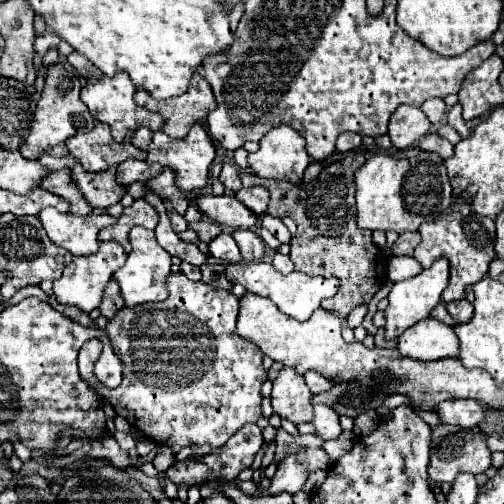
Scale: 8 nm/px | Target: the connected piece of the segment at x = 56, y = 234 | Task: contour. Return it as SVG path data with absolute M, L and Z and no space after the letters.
M48 207L48 209L40 211L38 219L42 221L44 231L48 233L50 241L54 245L58 245L58 247L68 249L72 255L92 255L92 253L96 253L98 251L98 231L102 227L114 225L118 221L116 217L112 217L108 213L100 213L100 215L90 213L90 215L80 217L80 215L72 215L72 213L66 213L66 215L64 213L58 213L54 207Z

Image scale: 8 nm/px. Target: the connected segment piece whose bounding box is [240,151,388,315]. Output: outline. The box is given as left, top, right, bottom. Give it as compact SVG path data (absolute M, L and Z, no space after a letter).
M352 151L344 161L336 161L322 169L322 173L308 183L288 183L276 179L262 179L250 171L240 171L244 187L262 185L270 191L268 213L274 217L290 217L298 225L298 233L290 241L290 259L296 271L308 275L328 275L340 279L340 291L332 299L322 301L322 309L338 315L348 315L354 307L368 303L386 283L386 255L374 245L372 231L356 225L356 185L354 173L362 167L366 157Z

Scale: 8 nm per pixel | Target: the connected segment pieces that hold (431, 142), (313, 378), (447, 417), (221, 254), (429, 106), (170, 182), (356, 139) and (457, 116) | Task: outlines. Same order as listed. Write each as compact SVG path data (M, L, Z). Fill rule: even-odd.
M428 133L426 137L422 137L420 149L422 149L422 151L438 153L442 159L448 159L448 157L454 155L454 147L452 147L446 139L442 139L438 133Z
M309 371L304 375L306 385L310 387L312 393L322 393L322 391L328 391L332 387L332 381L324 379L322 375L314 371Z
M450 399L438 405L440 419L444 423L460 427L478 427L484 421L484 407L476 399Z
M226 231L220 233L220 235L208 245L208 249L210 249L210 255L214 255L214 257L218 257L218 259L224 259L224 261L228 261L228 263L242 263L240 249L238 249L234 237L232 237L230 233L226 233Z
M428 99L428 101L422 105L422 111L424 111L424 115L430 119L430 123L438 123L438 121L444 117L446 105L444 105L442 99Z
M164 167L164 171L160 175L156 175L154 179L150 179L146 183L146 187L152 189L154 193L158 193L164 201L170 201L178 193L178 187L174 183L174 173L168 167Z
M342 133L342 135L338 137L338 141L336 141L336 149L338 149L340 153L352 151L352 149L356 149L356 147L360 147L360 145L362 145L362 137L360 137L358 133Z
M456 103L452 109L450 109L450 113L448 113L448 125L452 127L452 129L456 129L458 133L460 133L460 137L468 137L470 135L470 129L466 127L466 123L464 123L464 119L462 119L462 107Z

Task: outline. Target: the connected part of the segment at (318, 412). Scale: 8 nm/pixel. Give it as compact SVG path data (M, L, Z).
M314 405L312 425L316 429L316 435L324 441L336 439L342 433L342 427L338 423L338 413L332 411L332 407L326 407L326 405Z

